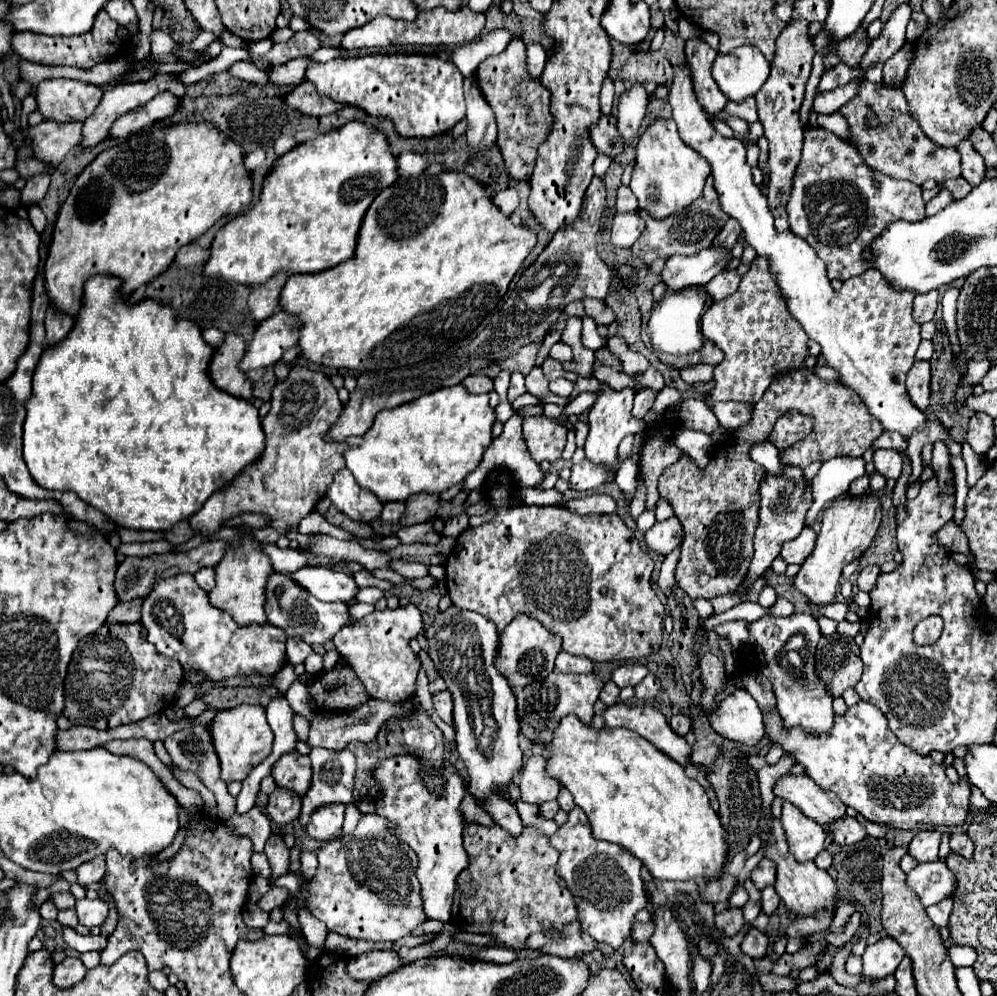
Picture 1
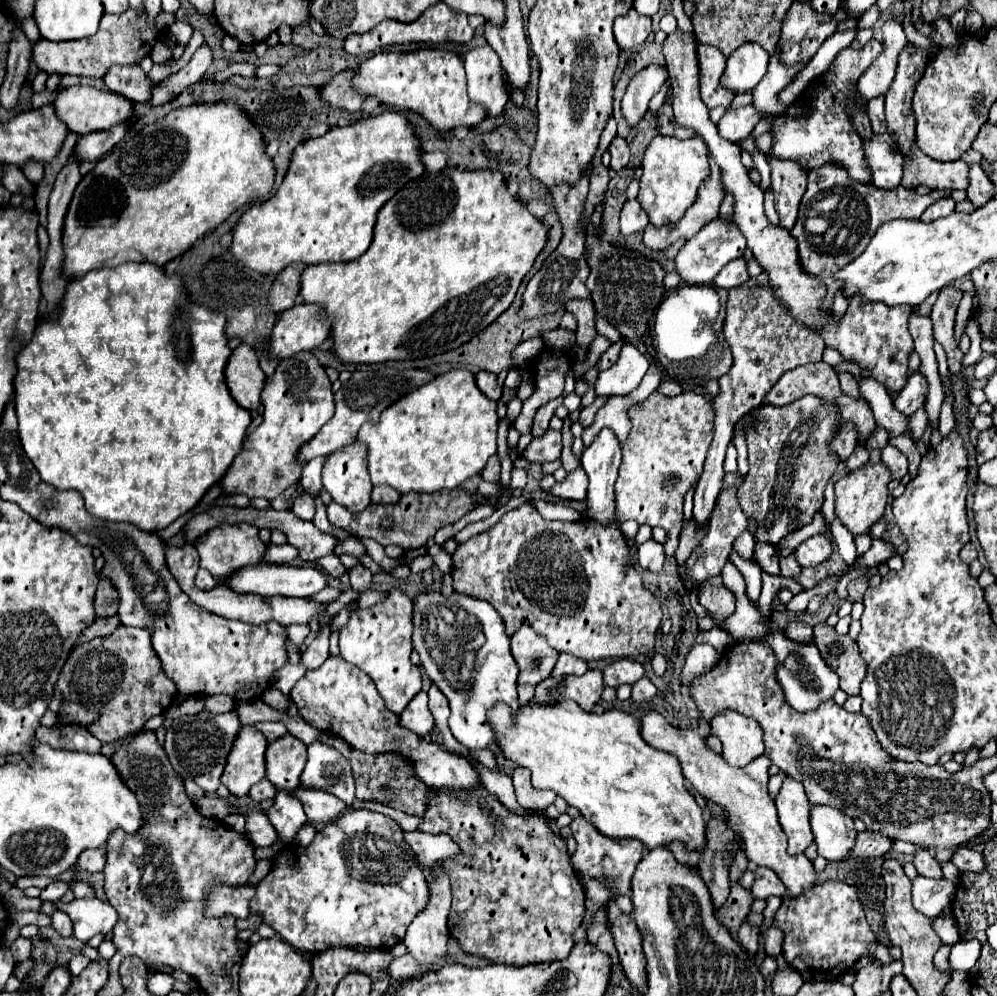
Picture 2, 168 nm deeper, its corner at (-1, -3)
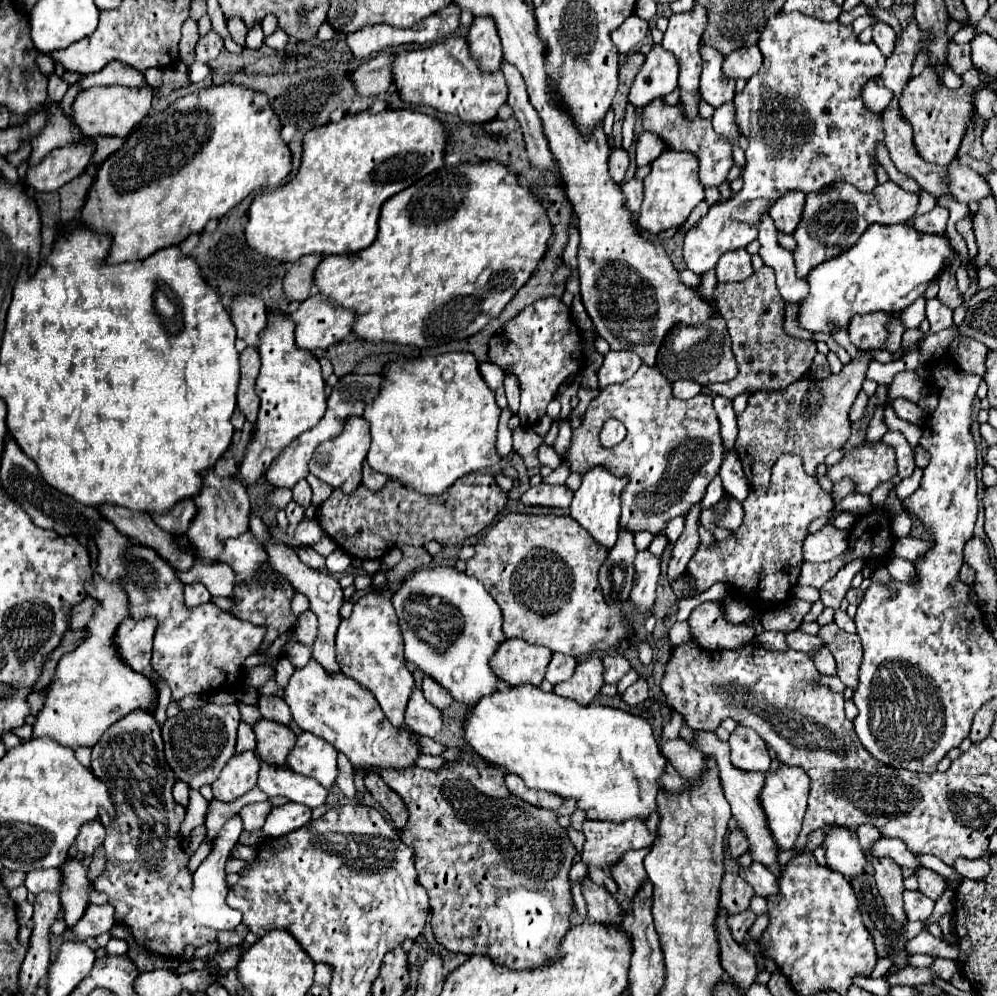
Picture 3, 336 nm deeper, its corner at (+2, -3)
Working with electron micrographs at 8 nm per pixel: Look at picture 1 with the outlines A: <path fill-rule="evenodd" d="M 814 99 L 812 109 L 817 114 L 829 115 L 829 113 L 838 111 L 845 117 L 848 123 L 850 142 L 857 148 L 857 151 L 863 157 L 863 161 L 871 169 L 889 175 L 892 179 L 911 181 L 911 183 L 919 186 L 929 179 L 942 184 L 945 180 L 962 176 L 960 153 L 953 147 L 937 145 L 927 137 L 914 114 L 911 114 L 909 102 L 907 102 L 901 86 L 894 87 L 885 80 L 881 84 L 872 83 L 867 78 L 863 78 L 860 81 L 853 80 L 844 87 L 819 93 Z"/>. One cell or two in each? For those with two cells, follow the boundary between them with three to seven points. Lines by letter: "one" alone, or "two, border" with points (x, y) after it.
A: two, border (859, 81), (854, 95), (837, 110)

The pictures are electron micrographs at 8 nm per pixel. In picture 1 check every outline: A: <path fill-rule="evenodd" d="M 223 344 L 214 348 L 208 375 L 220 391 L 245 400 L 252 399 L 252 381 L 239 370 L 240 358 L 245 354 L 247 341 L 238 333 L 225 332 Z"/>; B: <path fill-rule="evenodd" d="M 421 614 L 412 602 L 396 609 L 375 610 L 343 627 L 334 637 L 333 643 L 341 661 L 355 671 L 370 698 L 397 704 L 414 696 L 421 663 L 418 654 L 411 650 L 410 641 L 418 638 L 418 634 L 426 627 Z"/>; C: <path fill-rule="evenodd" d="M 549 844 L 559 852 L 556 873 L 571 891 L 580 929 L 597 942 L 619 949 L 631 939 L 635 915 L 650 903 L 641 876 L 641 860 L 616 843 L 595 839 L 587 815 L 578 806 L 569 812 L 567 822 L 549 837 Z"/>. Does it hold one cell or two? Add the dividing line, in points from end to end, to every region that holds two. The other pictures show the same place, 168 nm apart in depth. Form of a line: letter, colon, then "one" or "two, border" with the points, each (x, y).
A: one
B: one
C: one

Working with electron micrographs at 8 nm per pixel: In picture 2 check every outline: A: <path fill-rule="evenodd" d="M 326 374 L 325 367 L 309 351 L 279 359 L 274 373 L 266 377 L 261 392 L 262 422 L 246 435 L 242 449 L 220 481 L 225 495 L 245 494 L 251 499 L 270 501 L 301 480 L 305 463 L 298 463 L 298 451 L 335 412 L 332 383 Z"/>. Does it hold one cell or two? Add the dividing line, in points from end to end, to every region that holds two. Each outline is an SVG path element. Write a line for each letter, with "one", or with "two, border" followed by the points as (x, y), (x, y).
A: one

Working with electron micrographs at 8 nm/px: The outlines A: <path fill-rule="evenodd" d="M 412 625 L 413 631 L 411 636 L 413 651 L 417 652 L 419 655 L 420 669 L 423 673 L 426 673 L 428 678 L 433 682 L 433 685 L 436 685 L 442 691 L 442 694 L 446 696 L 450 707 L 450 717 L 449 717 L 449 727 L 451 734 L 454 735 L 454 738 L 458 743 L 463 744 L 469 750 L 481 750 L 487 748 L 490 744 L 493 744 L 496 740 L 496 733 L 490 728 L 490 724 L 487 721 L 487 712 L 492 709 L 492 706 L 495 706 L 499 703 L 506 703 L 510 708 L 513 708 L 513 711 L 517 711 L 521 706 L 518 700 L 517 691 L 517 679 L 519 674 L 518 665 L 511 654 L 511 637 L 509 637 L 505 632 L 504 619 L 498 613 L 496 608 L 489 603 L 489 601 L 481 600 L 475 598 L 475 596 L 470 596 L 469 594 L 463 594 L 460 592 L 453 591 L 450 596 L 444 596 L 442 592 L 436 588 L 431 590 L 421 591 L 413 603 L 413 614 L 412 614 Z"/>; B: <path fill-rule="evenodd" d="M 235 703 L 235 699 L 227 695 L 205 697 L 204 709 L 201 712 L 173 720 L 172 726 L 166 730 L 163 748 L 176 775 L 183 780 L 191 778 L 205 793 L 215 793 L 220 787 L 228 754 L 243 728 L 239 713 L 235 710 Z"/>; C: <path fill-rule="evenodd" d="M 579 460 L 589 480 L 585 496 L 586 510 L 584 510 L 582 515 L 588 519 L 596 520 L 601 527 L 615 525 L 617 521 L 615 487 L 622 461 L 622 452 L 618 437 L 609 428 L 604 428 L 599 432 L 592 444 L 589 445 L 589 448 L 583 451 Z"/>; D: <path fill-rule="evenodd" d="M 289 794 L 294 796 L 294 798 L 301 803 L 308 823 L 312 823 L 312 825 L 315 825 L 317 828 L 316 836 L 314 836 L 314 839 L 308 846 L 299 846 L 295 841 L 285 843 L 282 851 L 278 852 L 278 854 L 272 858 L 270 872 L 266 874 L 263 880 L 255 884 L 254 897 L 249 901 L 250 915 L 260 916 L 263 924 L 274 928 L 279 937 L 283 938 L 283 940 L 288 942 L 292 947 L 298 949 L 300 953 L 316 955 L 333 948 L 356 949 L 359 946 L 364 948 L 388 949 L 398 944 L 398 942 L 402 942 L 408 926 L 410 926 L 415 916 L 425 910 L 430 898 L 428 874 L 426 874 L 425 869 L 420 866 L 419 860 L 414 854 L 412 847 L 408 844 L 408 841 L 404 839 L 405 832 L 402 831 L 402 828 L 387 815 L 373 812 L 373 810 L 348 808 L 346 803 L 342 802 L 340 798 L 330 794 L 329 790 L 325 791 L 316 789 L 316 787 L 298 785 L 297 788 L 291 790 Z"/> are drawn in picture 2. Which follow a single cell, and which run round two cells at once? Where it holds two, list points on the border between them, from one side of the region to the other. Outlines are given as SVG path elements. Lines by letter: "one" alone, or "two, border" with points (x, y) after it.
A: one
B: two, border (204, 709), (215, 713), (234, 709)
C: one
D: two, border (347, 807), (335, 819), (316, 827)

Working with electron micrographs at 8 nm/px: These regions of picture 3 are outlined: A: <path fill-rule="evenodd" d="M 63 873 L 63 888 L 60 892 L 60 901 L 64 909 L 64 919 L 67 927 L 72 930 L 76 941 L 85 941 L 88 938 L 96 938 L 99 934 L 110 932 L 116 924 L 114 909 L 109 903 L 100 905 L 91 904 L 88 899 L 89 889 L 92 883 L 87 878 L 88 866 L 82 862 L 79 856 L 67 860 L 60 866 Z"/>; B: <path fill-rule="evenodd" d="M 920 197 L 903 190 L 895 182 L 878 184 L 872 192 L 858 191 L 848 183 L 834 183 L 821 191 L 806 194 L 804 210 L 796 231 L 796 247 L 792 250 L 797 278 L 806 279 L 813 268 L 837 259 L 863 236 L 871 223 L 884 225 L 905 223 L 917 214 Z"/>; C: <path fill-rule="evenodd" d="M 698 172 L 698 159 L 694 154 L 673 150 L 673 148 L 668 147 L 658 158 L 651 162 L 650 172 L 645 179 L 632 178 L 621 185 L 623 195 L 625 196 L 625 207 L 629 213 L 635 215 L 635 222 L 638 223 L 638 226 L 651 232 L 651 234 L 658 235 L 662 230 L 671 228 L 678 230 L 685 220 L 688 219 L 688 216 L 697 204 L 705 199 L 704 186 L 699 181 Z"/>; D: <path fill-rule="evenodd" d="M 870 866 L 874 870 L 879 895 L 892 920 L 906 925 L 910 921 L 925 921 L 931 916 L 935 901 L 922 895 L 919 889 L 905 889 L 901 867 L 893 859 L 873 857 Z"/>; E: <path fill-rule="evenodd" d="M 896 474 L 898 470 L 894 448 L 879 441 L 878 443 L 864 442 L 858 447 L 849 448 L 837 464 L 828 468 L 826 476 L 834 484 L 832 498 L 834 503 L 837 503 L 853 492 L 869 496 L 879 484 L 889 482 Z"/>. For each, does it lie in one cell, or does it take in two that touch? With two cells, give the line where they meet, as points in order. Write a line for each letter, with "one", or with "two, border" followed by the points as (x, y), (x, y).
A: two, border (90, 903), (80, 916), (70, 928)
B: one
C: two, border (643, 180), (643, 196), (636, 216)
D: two, border (906, 889), (902, 894), (902, 899), (904, 913), (909, 921)
E: two, border (834, 484), (839, 483), (843, 479), (848, 479), (853, 485), (854, 491)

